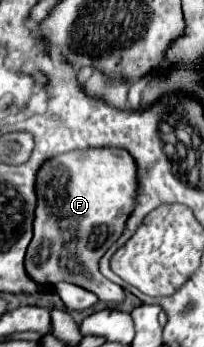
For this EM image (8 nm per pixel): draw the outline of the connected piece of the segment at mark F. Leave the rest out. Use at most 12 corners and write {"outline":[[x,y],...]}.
{"outline":[[125,148],[39,168],[27,274],[121,302],[99,272],[139,196]]}

